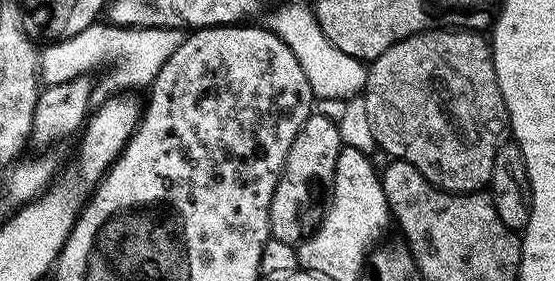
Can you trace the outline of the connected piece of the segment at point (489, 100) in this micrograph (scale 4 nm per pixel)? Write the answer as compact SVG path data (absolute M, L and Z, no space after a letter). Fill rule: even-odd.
M440 29L438 31L422 31L413 37L405 37L405 41L397 41L397 45L389 45L381 57L370 60L367 67L367 83L361 92L368 113L369 126L375 138L375 146L391 159L404 159L413 165L430 181L434 187L443 191L450 191L456 195L464 195L470 191L483 191L491 182L493 160L497 158L497 149L505 142L509 135L509 120L507 106L501 97L501 85L497 85L495 63L491 59L491 45L486 38L477 31L466 29Z

